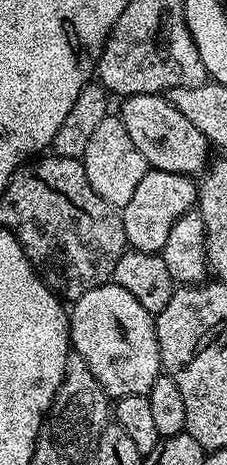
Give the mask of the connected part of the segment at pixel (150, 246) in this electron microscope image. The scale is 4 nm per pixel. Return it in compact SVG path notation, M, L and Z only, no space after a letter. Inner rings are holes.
M149 168L142 182L138 182L134 189L130 202L126 202L122 210L128 248L133 252L163 253L166 238L174 227L174 222L178 222L182 214L193 211L197 204L198 184L193 177L174 174L170 170Z

